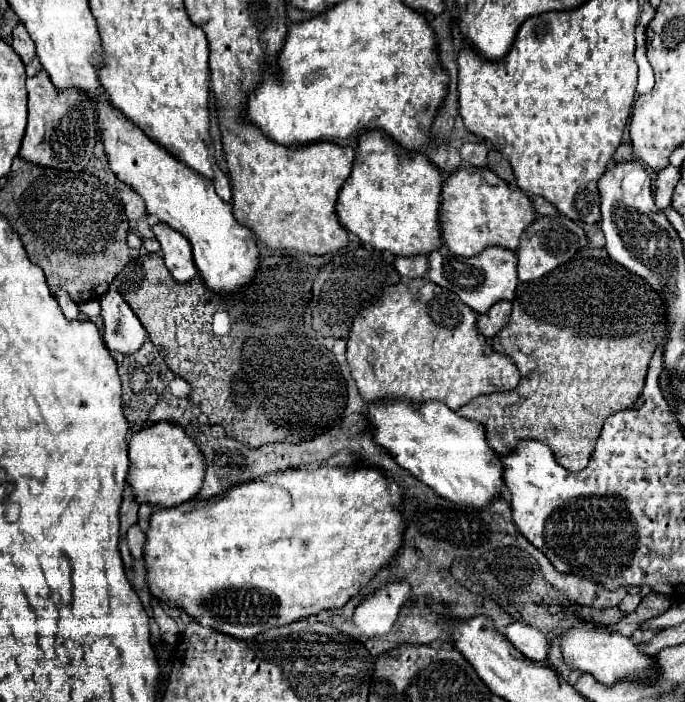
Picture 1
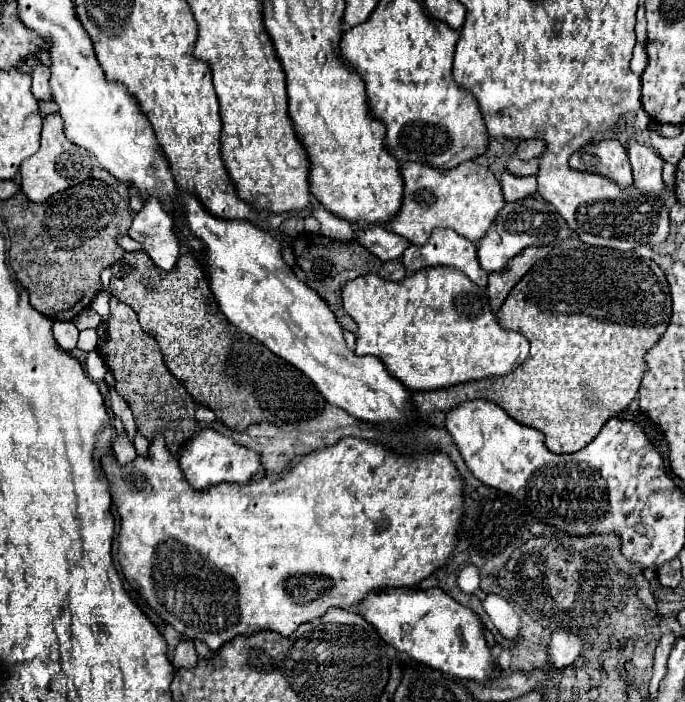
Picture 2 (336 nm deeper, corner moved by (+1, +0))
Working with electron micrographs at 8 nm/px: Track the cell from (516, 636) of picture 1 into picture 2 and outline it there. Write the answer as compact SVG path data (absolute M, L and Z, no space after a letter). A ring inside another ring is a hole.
M556 629L552 633L552 641L548 645L552 667L562 669L562 667L572 665L578 659L578 655L582 653L582 647L584 647L584 641L580 635L572 633L572 631Z

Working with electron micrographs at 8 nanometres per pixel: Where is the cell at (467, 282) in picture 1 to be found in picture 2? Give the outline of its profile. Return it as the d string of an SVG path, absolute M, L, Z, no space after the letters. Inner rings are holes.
M434 229L424 245L410 245L402 261L408 271L420 271L424 267L450 265L460 269L478 287L486 287L488 273L478 267L478 255L474 255L474 243L458 235L452 229Z

